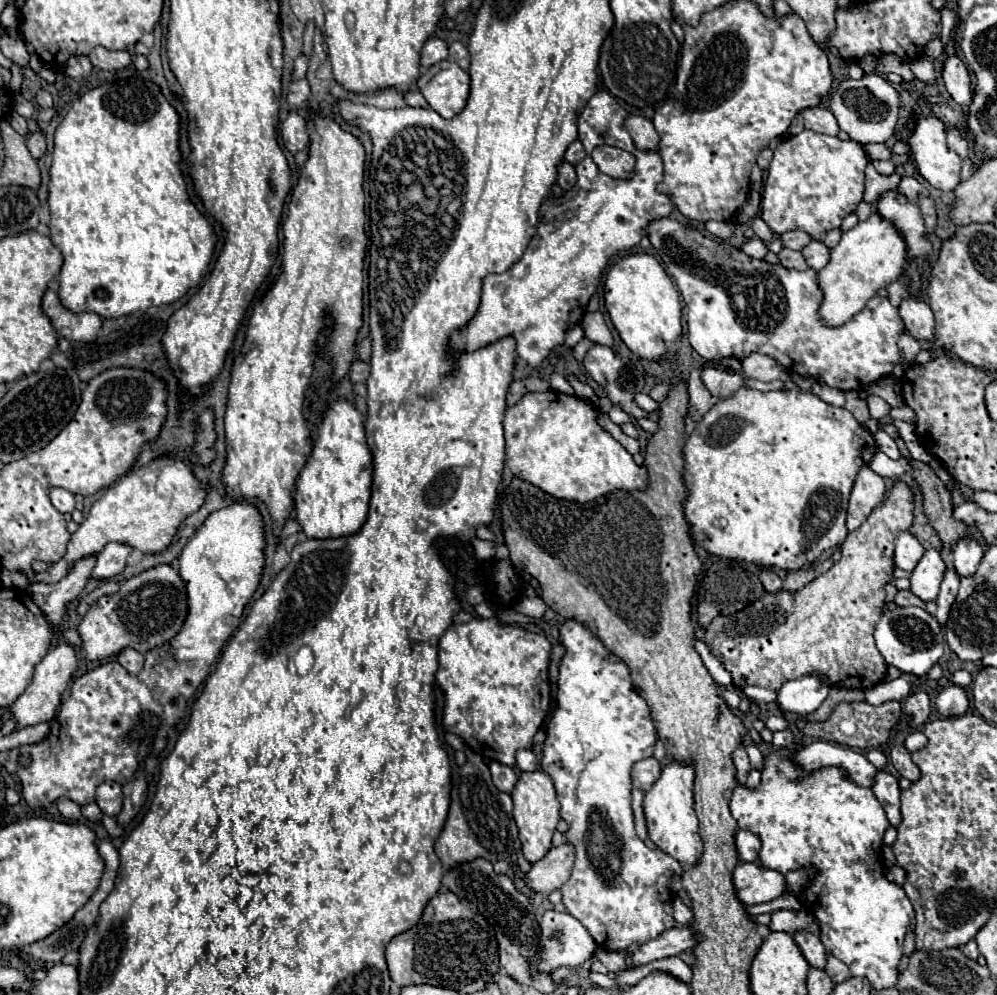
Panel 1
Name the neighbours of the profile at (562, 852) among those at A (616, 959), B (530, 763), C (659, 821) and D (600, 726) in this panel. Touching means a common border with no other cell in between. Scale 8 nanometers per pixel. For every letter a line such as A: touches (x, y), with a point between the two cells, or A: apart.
A: apart
B: apart
C: apart
D: touches (573, 861)

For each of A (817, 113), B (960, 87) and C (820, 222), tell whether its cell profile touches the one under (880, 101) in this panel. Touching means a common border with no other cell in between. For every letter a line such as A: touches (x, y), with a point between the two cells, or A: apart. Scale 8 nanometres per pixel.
A: touches (834, 116)
B: apart
C: touches (856, 141)

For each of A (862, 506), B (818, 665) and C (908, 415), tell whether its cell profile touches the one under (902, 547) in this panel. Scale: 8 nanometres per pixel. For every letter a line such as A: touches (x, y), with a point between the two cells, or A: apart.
A: apart
B: touches (894, 546)
C: apart

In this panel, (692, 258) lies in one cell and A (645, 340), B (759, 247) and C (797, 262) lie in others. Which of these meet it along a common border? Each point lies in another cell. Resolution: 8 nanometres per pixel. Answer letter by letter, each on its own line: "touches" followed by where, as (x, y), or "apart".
A: touches (676, 288)
B: touches (754, 257)
C: touches (792, 268)

